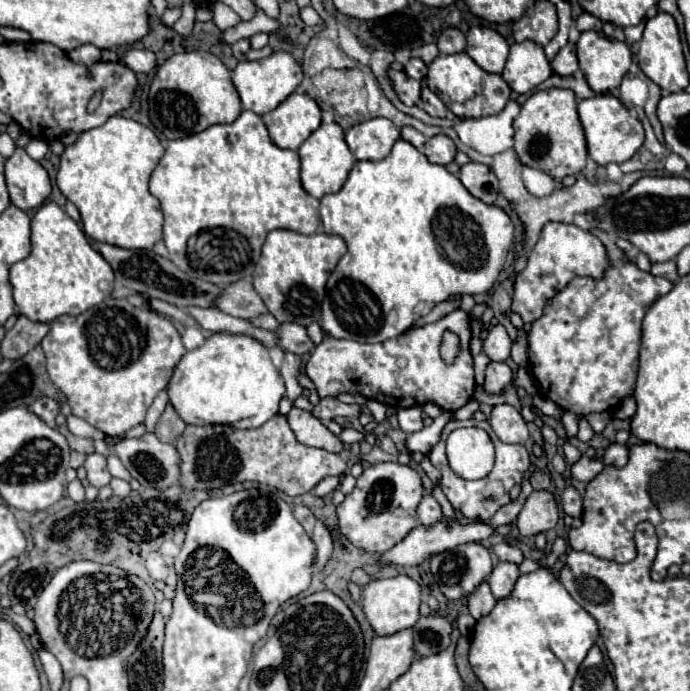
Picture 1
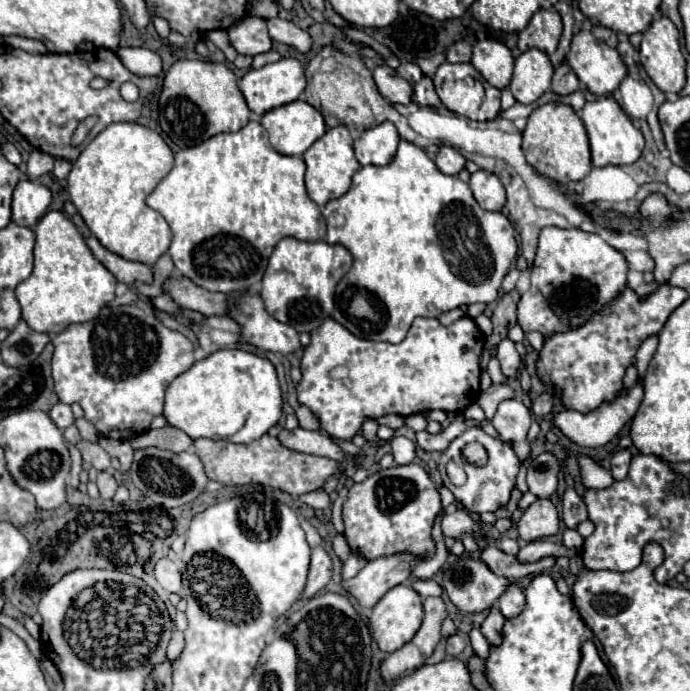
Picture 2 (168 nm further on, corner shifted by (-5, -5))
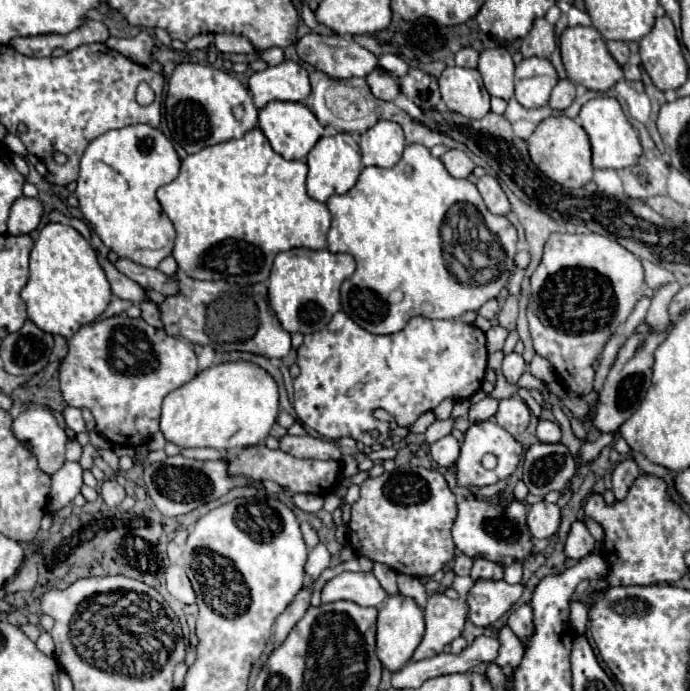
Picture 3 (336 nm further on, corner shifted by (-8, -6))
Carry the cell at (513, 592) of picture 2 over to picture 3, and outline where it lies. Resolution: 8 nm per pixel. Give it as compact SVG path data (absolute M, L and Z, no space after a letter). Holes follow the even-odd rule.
M528 604L520 606L508 616L508 626L510 630L520 638L520 642L528 642L528 636L532 636L532 608Z

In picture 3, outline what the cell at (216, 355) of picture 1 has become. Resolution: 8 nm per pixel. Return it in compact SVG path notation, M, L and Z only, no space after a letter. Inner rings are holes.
M226 362L210 366L164 398L160 432L178 448L208 446L216 450L234 450L260 444L274 426L276 414L278 386L272 376L250 362Z

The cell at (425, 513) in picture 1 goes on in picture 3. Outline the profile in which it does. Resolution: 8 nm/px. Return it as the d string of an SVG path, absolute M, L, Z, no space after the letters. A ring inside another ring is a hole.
M472 498L472 500L460 500L458 504L458 518L452 526L452 538L456 548L470 556L470 558L486 558L504 566L510 566L514 562L524 562L532 556L534 544L530 530L526 526L526 514L528 506L522 500L512 500L504 508L494 506L488 500Z

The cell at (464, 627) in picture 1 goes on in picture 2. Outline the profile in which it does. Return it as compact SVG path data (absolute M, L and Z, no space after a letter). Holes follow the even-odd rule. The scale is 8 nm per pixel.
M473 628L469 633L470 643L473 647L473 651L479 655L479 657L487 657L489 655L489 641L481 635L481 631L478 628Z

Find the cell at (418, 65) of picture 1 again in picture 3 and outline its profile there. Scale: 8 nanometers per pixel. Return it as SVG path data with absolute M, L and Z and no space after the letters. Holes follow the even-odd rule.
M382 54L378 58L378 64L380 64L382 70L386 70L394 78L400 78L400 76L404 76L408 72L408 64L396 54Z

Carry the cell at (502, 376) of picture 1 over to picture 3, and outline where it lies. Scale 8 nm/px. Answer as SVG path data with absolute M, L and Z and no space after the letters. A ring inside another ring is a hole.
M484 398L480 402L474 402L470 404L470 410L468 410L468 420L470 424L474 422L484 422L488 418L492 418L496 414L496 408L498 408L498 400L496 398Z

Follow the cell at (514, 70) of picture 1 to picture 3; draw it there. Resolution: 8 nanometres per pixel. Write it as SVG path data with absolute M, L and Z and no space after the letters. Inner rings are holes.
M524 58L516 66L516 100L524 108L540 108L548 104L550 92L558 82L558 74L546 58Z

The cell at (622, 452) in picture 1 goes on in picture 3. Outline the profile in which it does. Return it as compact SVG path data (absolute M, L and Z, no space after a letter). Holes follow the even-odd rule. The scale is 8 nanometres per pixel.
M632 458L622 460L612 472L612 492L616 500L622 500L628 494L628 488L634 484L636 476L640 476L640 468Z

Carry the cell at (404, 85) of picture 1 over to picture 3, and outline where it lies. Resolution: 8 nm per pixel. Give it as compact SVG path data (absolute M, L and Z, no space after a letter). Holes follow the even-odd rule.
M376 68L374 72L370 72L366 76L366 82L370 86L370 92L378 100L394 100L400 94L398 80L394 76L390 76L388 72L384 72L382 68Z

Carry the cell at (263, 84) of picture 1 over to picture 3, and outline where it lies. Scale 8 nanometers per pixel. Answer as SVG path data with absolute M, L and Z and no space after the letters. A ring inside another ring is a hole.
M292 60L270 66L250 76L250 92L256 108L264 108L272 100L302 102L310 94L310 80L306 68Z

